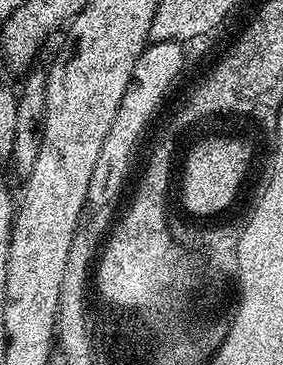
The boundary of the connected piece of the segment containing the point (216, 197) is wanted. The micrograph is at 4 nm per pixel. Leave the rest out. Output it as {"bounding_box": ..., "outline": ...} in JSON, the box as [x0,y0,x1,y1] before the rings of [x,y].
{"bounding_box":[182,136,251,218],"outline":[[[211,136],[208,140],[197,141],[183,160],[182,211],[191,218],[215,216],[225,211],[234,202],[250,168],[251,148],[245,141],[235,136]]]}

